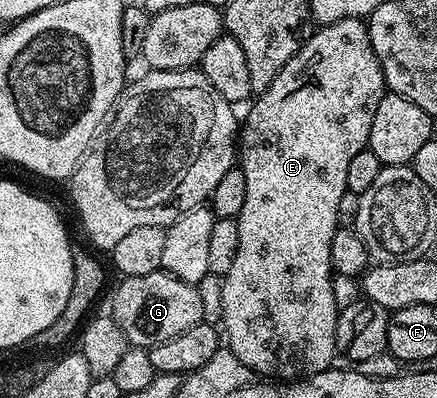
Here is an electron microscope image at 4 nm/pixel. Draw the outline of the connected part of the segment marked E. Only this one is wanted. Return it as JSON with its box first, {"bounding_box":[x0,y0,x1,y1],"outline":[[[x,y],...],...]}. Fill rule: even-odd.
{"bounding_box":[222,16,386,382],"outline":[[[347,16],[333,24],[326,24],[315,29],[311,35],[301,43],[300,48],[278,70],[278,78],[270,82],[270,86],[264,92],[259,93],[251,101],[252,109],[248,117],[243,117],[242,127],[238,132],[238,166],[246,174],[246,203],[242,205],[239,216],[236,217],[238,226],[238,255],[234,258],[234,266],[222,278],[222,336],[226,346],[234,354],[234,358],[241,360],[257,377],[271,378],[276,382],[291,382],[327,372],[333,367],[332,359],[337,359],[336,350],[336,318],[338,306],[334,302],[334,286],[332,285],[333,271],[330,262],[330,242],[334,238],[337,227],[340,224],[338,214],[338,202],[342,202],[342,194],[348,191],[346,186],[346,169],[354,154],[358,154],[363,148],[367,148],[370,138],[370,126],[374,123],[374,110],[378,110],[378,102],[386,94],[386,85],[382,66],[370,46],[370,34],[368,25],[363,19],[355,16]]]}

